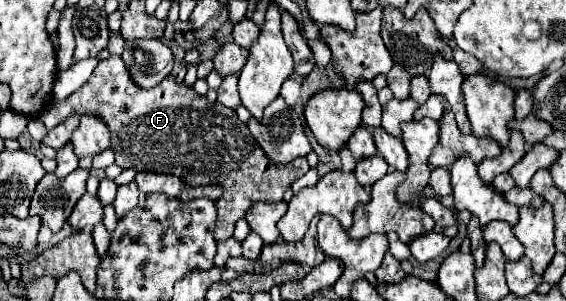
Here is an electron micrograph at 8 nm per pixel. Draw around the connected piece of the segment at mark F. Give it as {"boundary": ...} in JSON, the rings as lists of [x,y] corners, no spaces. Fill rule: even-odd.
{"boundary":[[[110,55],[96,65],[92,77],[76,93],[60,103],[50,103],[40,119],[46,129],[54,129],[70,113],[94,113],[110,127],[116,165],[122,169],[134,167],[136,171],[172,173],[184,179],[188,185],[220,185],[224,189],[224,197],[216,201],[216,239],[228,239],[232,237],[234,223],[246,215],[254,201],[280,201],[284,191],[298,177],[302,177],[310,165],[306,157],[290,161],[288,165],[268,161],[246,123],[238,119],[234,109],[228,109],[216,101],[212,105],[204,105],[206,111],[200,109],[196,113],[194,103],[200,101],[202,95],[198,95],[186,83],[178,83],[174,75],[168,75],[152,89],[132,85],[132,77],[128,77],[122,57]],[[194,115],[198,117],[196,121]]]}

